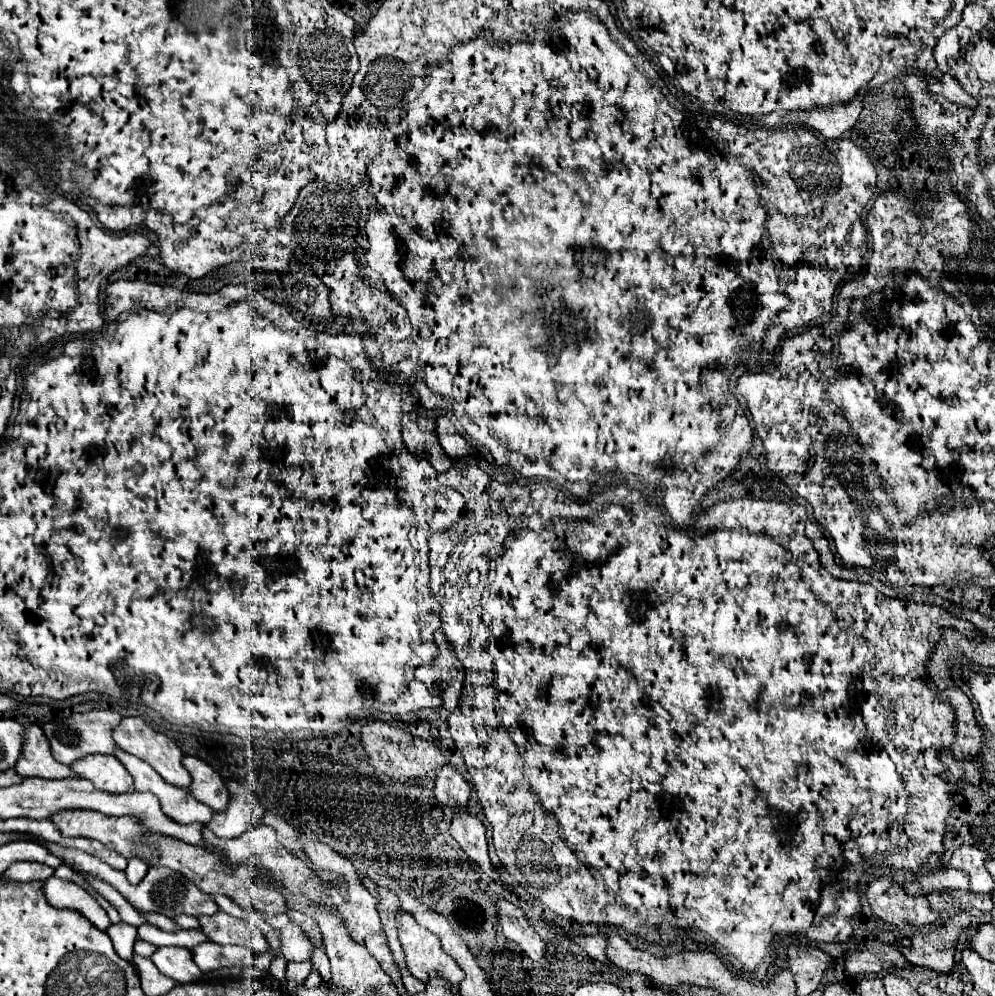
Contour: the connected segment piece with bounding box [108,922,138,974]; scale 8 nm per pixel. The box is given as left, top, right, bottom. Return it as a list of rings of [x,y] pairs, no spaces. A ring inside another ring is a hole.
[[[124,922],[112,924],[112,928],[108,928],[108,936],[110,936],[112,944],[114,944],[116,954],[122,960],[128,960],[134,966],[136,974],[138,974],[138,968],[134,964],[134,956],[132,956],[132,944],[136,942],[136,928],[132,928],[130,924],[124,924]]]

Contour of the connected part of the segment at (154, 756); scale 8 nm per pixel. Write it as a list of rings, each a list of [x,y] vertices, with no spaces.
[[[134,716],[134,718],[122,718],[122,722],[116,726],[116,732],[112,732],[114,740],[116,740],[116,746],[144,762],[148,762],[168,784],[174,784],[174,786],[182,786],[182,788],[190,788],[192,784],[192,778],[188,774],[188,770],[182,766],[182,750],[164,734],[158,734],[154,732],[150,726],[146,726],[146,722],[140,718],[140,716]]]

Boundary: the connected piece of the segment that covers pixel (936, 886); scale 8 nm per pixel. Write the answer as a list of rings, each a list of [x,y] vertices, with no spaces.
[[[934,870],[924,876],[920,876],[920,884],[924,892],[934,892],[934,890],[970,890],[968,884],[968,874],[962,870]]]

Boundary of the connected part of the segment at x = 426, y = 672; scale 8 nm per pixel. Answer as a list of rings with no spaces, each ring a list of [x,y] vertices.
[[[440,652],[434,664],[416,668],[416,678],[426,684],[430,694],[442,698],[442,706],[446,710],[454,710],[458,706],[464,666],[456,660],[454,652]]]

